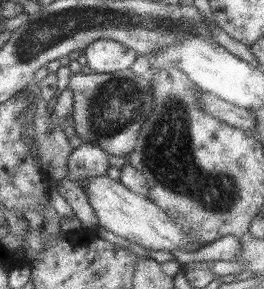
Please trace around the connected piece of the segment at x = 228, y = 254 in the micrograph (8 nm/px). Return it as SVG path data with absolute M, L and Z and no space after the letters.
M225 235L224 237L217 238L211 243L202 246L194 252L185 252L184 250L172 250L170 253L175 257L179 265L191 263L199 263L202 261L223 260L223 262L233 261L239 254L238 237Z

